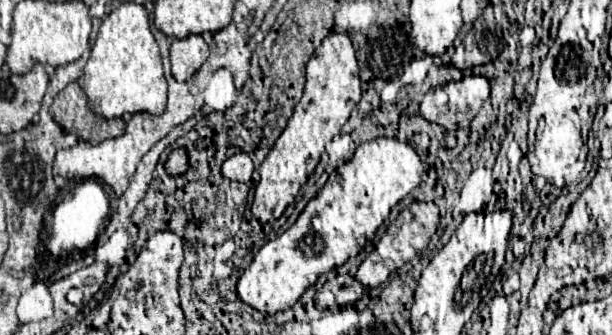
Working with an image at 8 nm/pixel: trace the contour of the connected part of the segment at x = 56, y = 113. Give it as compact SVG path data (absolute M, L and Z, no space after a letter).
M77 82L69 84L55 96L51 104L51 116L61 128L75 132L81 140L91 144L99 144L125 132L125 122L121 118L107 120L89 108L87 96Z

